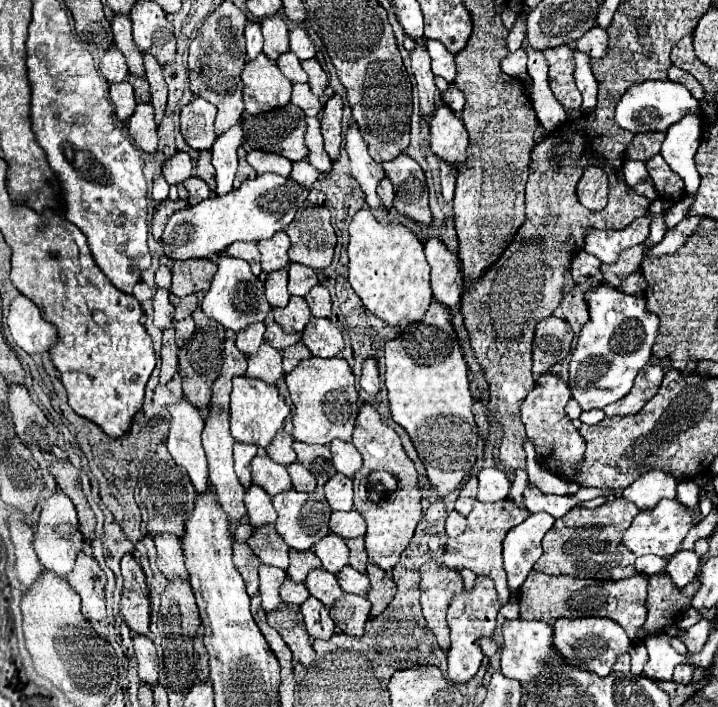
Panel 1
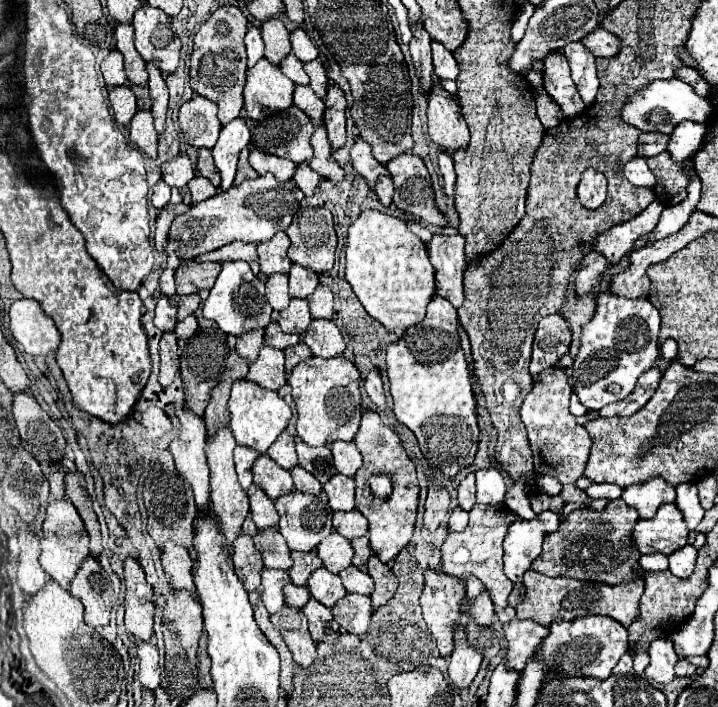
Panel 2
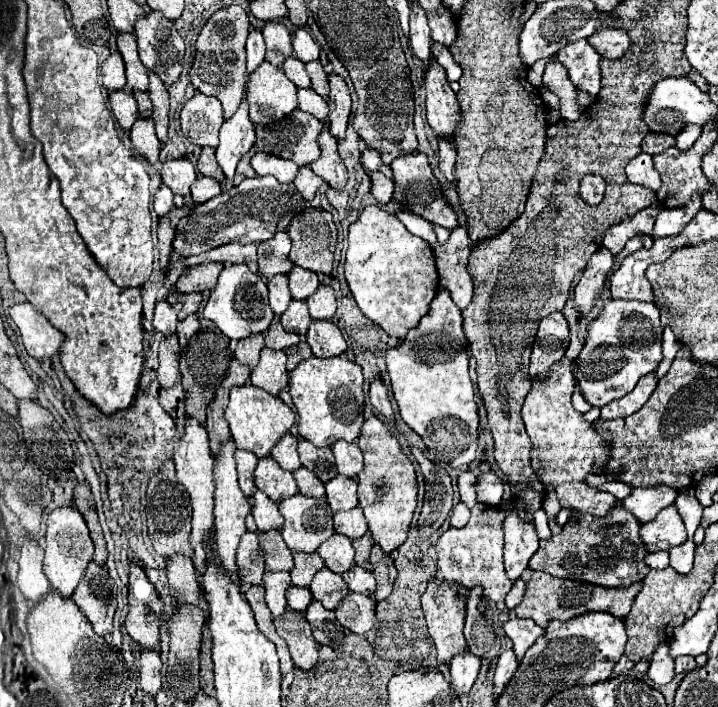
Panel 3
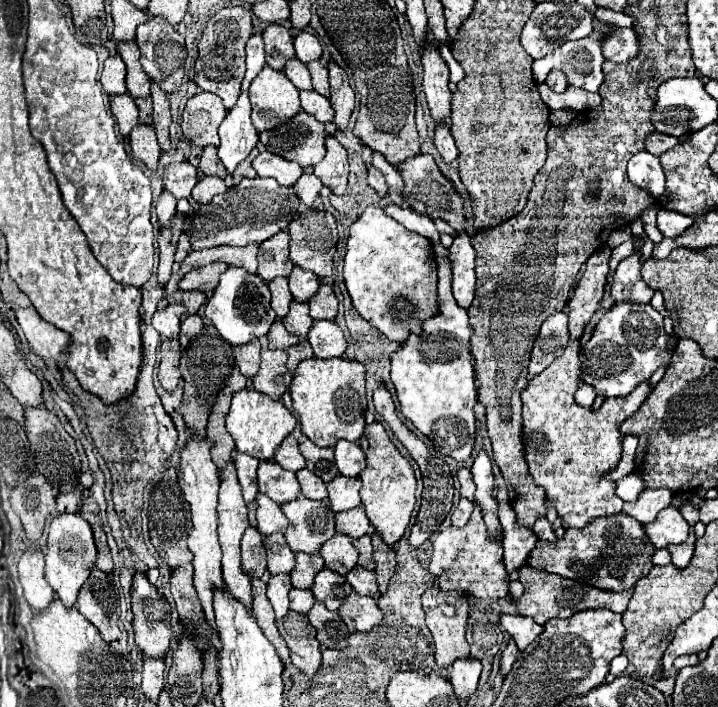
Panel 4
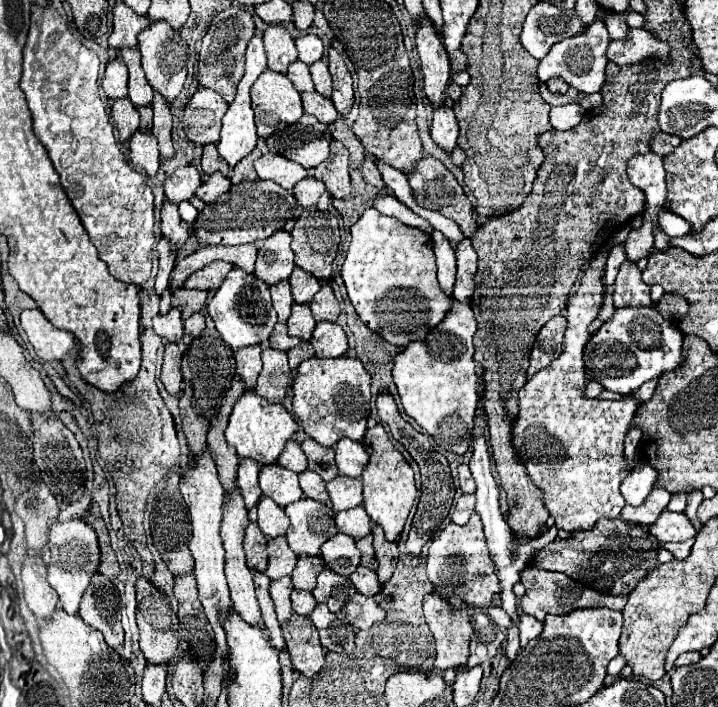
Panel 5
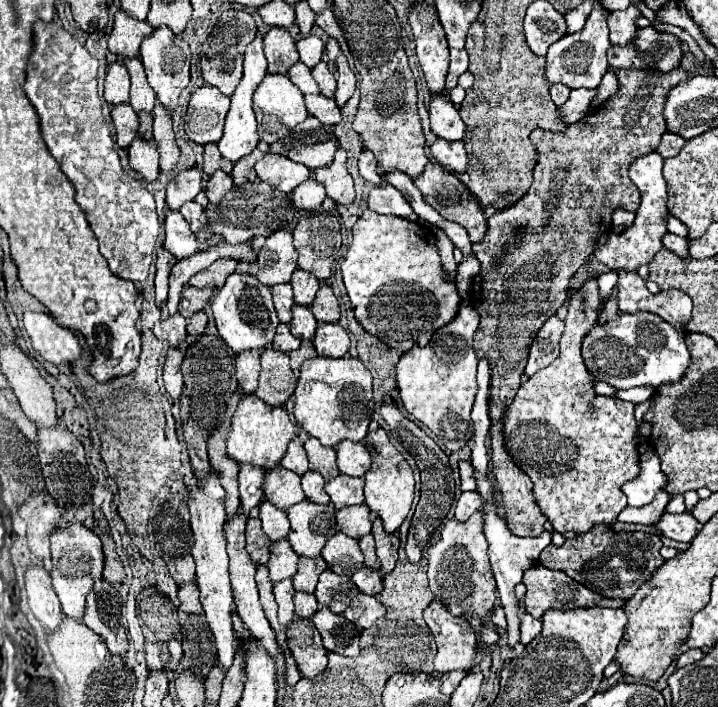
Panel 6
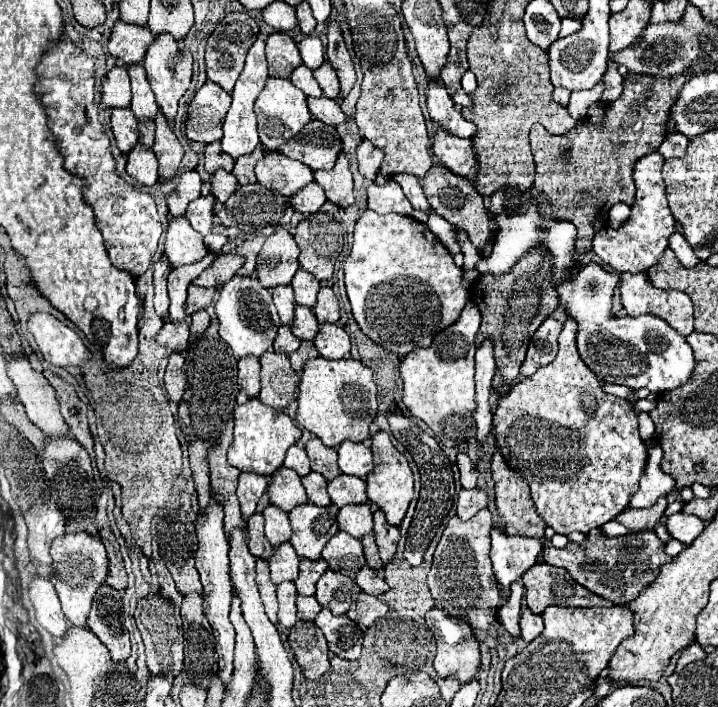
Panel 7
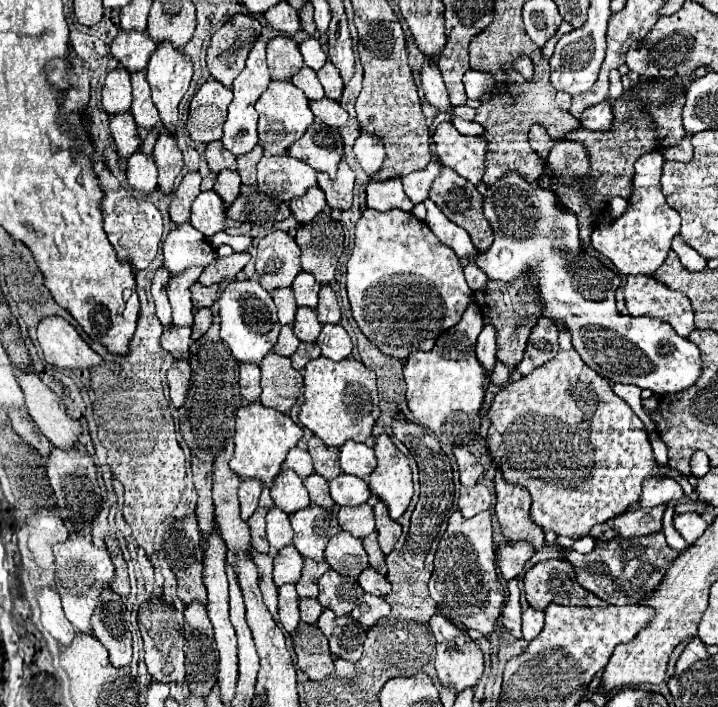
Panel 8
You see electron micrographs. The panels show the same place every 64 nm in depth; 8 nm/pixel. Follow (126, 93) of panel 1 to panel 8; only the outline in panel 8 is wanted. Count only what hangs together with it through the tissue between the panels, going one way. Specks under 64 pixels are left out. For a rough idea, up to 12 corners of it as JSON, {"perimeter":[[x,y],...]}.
{"perimeter":[[128,112],[112,116],[110,132],[118,156],[128,160],[140,146]]}

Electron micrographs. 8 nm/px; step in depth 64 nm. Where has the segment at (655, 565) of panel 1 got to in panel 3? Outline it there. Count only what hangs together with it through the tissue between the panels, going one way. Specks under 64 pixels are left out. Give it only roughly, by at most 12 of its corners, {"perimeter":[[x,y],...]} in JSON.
{"perimeter":[[654,552],[646,556],[652,568],[668,566],[668,552]]}

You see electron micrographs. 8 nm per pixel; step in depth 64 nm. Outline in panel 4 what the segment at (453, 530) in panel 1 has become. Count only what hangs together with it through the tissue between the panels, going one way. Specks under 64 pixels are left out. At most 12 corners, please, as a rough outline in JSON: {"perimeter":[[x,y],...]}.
{"perimeter":[[460,498],[450,520],[454,526],[464,526],[470,520],[474,502]]}

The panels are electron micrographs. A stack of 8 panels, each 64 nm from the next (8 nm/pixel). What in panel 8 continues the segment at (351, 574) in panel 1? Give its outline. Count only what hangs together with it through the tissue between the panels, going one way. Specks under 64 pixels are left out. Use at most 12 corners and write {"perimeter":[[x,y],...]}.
{"perimeter":[[366,568],[358,582],[364,592],[386,596],[392,590],[386,576]]}

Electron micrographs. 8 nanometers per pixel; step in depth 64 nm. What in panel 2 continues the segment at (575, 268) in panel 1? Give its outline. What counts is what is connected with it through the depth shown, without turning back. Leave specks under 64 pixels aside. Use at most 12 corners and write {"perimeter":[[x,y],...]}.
{"perimeter":[[600,252],[582,258],[576,274],[576,294],[600,288],[608,260]]}

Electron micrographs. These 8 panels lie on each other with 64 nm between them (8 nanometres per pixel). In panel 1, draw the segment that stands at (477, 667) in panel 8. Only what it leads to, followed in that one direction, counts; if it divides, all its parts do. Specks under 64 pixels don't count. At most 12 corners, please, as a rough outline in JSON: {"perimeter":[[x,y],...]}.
{"perimeter":[[430,560],[420,568],[420,604],[438,646],[448,652],[446,612],[462,576]]}

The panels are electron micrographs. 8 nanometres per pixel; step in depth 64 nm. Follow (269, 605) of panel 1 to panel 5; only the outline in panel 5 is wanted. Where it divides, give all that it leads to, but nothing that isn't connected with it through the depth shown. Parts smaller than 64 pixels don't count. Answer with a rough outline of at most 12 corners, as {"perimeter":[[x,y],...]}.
{"perimeter":[[290,576],[270,584],[278,622],[284,624],[294,614]]}

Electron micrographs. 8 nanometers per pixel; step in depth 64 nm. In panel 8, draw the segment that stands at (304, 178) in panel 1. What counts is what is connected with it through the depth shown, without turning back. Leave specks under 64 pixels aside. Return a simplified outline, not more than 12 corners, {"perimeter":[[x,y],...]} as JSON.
{"perimeter":[[318,186],[290,200],[298,224],[308,224],[324,210],[326,198]]}

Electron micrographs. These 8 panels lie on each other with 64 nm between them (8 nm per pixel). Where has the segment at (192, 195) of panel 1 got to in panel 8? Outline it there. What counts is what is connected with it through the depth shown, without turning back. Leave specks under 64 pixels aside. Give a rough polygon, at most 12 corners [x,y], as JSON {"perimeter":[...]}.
{"perimeter":[[222,170],[214,190],[226,204],[240,194],[240,174]]}

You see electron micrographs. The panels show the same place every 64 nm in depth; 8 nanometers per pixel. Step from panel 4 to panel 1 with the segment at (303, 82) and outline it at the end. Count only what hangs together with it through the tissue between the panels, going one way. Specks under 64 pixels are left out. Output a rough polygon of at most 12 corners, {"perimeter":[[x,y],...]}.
{"perimeter":[[292,52],[276,64],[290,82],[308,82],[300,60]]}

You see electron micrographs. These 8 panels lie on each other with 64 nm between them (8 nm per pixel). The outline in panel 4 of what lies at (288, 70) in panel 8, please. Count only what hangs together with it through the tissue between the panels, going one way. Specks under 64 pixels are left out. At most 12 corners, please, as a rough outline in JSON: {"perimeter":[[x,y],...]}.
{"perimeter":[[270,24],[262,36],[266,64],[284,70],[296,56],[290,32]]}

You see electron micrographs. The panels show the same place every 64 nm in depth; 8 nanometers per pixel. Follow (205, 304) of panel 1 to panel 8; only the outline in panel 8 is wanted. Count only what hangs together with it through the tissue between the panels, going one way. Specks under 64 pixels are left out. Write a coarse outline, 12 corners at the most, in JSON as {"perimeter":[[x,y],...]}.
{"perimeter":[[256,278],[230,282],[220,336],[232,356],[260,364],[282,324]]}

